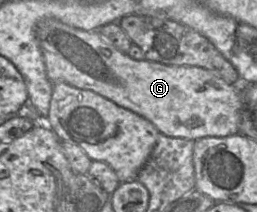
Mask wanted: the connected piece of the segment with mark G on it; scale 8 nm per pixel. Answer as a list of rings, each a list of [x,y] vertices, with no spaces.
[[[54,18],[40,20],[36,35],[47,76],[53,84],[64,82],[95,92],[146,118],[168,137],[196,140],[239,133],[240,86],[227,84],[207,69],[134,60],[112,46],[97,30],[81,30]]]

